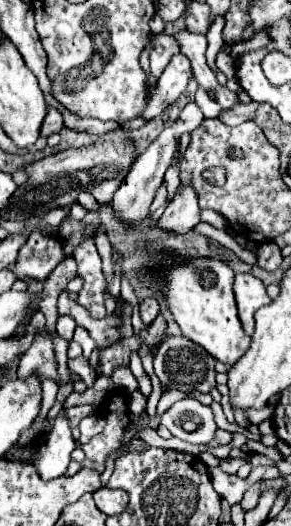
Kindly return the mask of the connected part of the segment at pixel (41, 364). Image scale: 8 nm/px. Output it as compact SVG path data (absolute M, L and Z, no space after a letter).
M42 327L42 335L34 339L34 347L26 351L24 355L24 365L18 365L18 375L20 377L30 377L38 373L38 377L52 379L56 385L60 385L60 375L58 375L58 361L52 345L52 333Z

